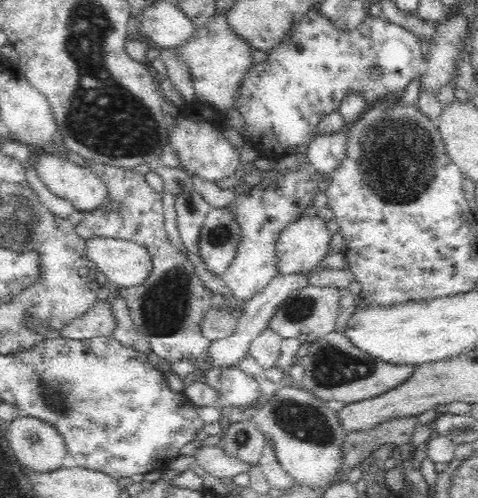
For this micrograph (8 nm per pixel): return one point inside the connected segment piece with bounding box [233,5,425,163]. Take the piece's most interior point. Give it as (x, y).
(282, 100)

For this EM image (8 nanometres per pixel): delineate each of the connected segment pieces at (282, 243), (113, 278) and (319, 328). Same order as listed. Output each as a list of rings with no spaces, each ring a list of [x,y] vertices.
[[[318,215],[300,217],[278,233],[275,257],[278,275],[308,273],[329,252],[332,233]]]
[[[98,237],[86,240],[86,257],[116,288],[142,285],[151,276],[150,253],[131,240]]]
[[[309,285],[307,288],[297,290],[276,307],[267,328],[272,329],[282,339],[296,338],[310,344],[335,331],[338,314],[340,289]]]

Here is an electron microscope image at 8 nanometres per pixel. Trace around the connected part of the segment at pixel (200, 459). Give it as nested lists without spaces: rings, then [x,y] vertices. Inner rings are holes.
[[[201,446],[193,456],[195,464],[204,469],[212,477],[231,482],[233,477],[249,472],[253,464],[227,455],[220,446]]]

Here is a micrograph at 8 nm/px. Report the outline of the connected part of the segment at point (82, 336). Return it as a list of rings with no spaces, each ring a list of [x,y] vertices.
[[[107,300],[98,301],[92,309],[62,328],[61,336],[72,340],[88,340],[95,336],[112,337],[116,330],[116,317]]]

